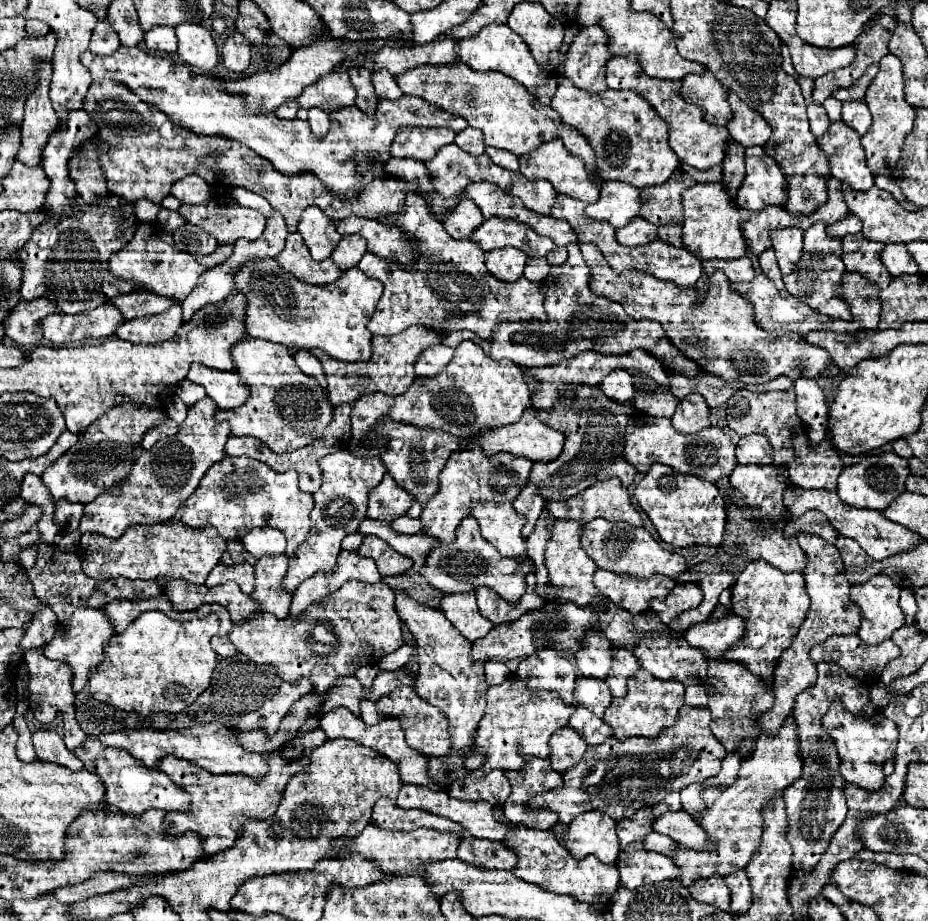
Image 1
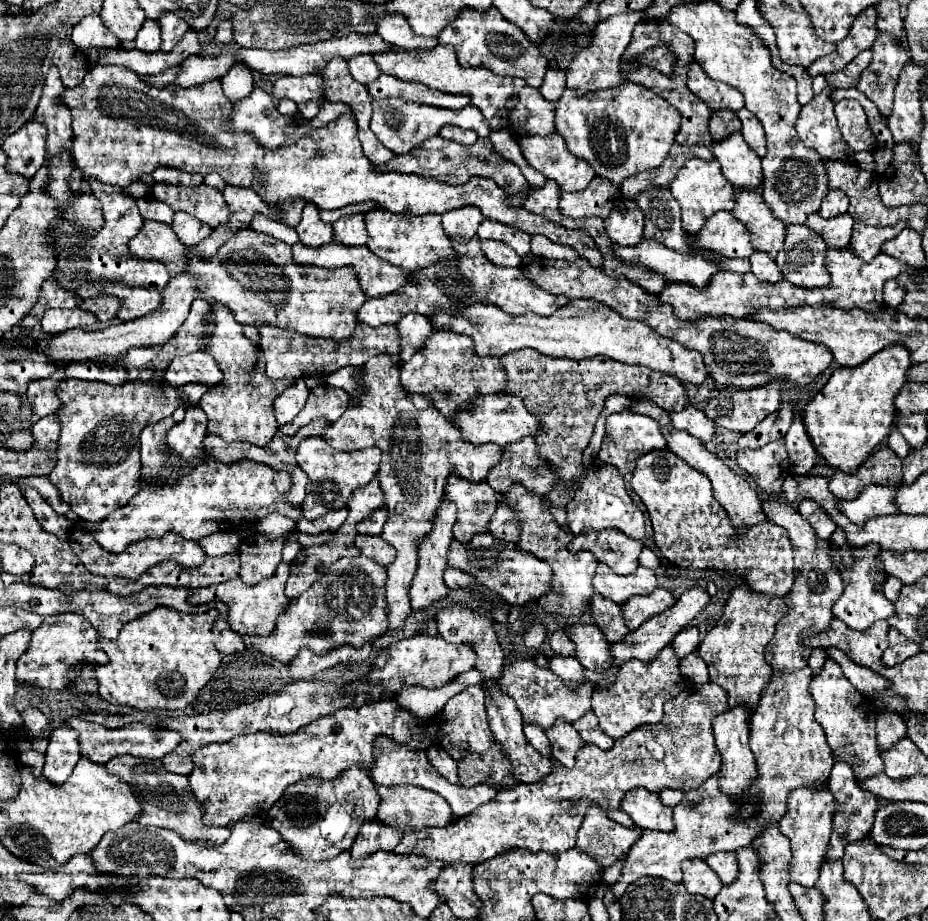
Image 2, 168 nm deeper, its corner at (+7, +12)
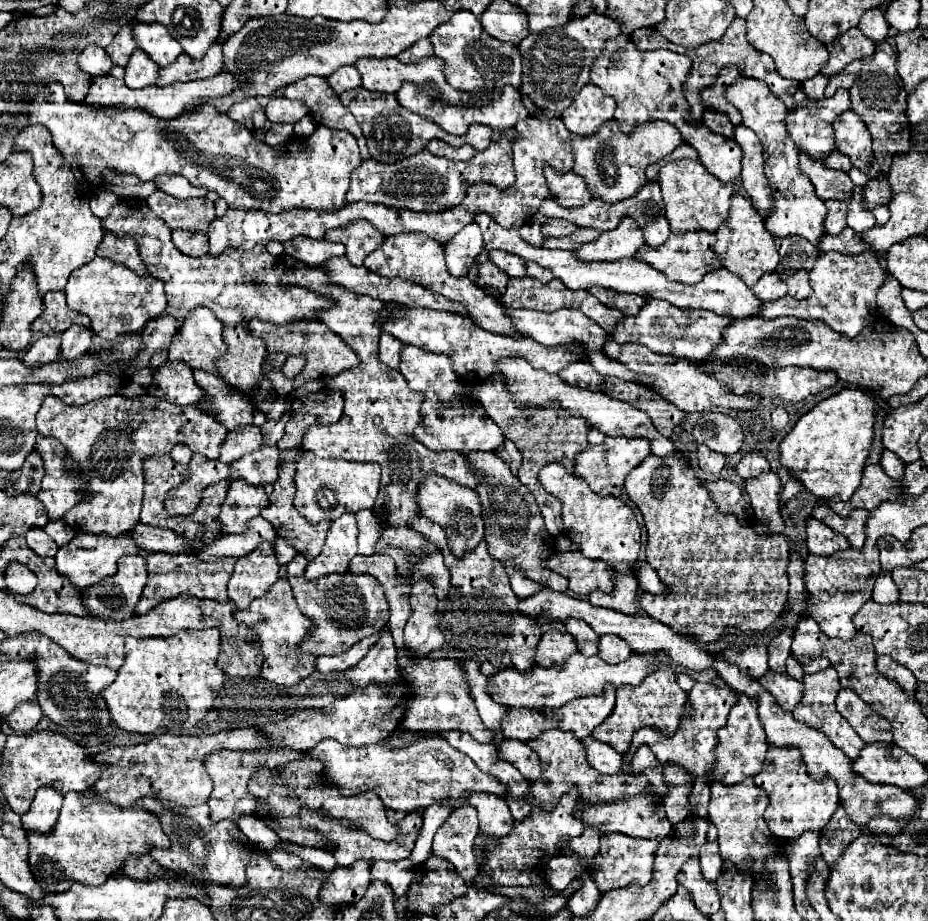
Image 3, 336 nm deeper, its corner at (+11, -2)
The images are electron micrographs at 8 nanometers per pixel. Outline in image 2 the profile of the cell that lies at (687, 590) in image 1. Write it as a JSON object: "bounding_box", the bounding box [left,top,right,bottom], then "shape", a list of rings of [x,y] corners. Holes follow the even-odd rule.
{"bounding_box":[622,587,676,631],"shape":[[[658,587],[654,593],[650,595],[634,595],[630,597],[622,607],[624,607],[624,619],[628,621],[628,629],[634,631],[638,629],[638,625],[642,625],[648,617],[662,613],[664,609],[672,607],[676,603],[674,595],[664,589]]]}

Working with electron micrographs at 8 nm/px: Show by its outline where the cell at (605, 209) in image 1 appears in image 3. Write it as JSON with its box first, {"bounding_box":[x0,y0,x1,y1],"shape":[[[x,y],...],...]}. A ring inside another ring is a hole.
{"bounding_box":[542,219,578,237],"shape":[[[548,219],[544,225],[542,225],[542,235],[544,237],[566,237],[570,233],[574,233],[578,227],[564,221],[564,219]]]}

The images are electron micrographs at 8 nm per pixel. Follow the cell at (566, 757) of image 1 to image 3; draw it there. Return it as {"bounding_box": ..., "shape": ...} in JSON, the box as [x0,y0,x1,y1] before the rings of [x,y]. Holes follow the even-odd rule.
{"bounding_box":[496,739,540,779],"shape":[[[506,739],[496,749],[496,755],[498,755],[498,759],[514,765],[524,775],[524,779],[536,779],[540,775],[540,765],[536,763],[536,753],[524,741]]]}

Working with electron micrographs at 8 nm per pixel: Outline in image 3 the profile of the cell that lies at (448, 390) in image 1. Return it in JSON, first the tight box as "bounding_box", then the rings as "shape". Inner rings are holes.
{"bounding_box":[400,345,472,403],"shape":[[[404,345],[400,355],[400,373],[414,391],[432,387],[444,403],[462,399],[472,391],[472,385],[452,371],[452,361],[446,355],[432,355],[418,347]]]}

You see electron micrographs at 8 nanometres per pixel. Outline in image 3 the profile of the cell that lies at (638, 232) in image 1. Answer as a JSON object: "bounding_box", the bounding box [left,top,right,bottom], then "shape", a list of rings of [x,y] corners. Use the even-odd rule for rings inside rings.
{"bounding_box":[576,217,644,263],"shape":[[[626,217],[612,231],[600,233],[598,239],[584,243],[576,249],[576,259],[584,263],[592,261],[616,261],[622,257],[634,257],[634,253],[644,245],[644,235],[634,219]]]}

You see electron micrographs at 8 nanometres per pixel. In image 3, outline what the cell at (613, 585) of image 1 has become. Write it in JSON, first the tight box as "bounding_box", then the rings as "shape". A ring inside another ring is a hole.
{"bounding_box":[588,573,640,615],"shape":[[[614,573],[612,579],[616,583],[614,593],[594,591],[592,595],[588,595],[588,601],[594,607],[606,607],[606,609],[614,609],[614,611],[620,611],[620,613],[626,613],[626,615],[634,615],[638,591],[640,591],[638,581],[632,575],[624,575],[624,573]]]}

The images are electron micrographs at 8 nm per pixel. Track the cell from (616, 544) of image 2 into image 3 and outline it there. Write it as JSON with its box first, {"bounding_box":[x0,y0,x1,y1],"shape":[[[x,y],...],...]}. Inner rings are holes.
{"bounding_box":[544,553,612,597],"shape":[[[554,553],[544,561],[544,567],[550,571],[562,575],[568,579],[568,589],[574,595],[586,597],[592,591],[600,589],[604,593],[612,591],[612,569],[608,569],[608,563],[600,559],[586,559],[580,553]]]}

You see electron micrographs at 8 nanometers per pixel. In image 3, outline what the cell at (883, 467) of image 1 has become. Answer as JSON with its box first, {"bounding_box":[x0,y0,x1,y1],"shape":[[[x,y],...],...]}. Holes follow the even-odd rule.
{"bounding_box":[822,465,902,517],"shape":[[[866,465],[863,471],[862,483],[852,495],[850,501],[840,501],[840,499],[830,499],[822,501],[828,507],[832,507],[834,513],[840,513],[840,517],[846,517],[852,509],[866,509],[872,511],[878,505],[882,505],[888,499],[896,499],[902,491],[902,485],[888,477],[884,469],[877,465]]]}

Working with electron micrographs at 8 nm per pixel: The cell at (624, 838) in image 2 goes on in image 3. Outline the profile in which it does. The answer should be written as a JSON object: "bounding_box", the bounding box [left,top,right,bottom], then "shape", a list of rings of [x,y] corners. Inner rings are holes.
{"bounding_box":[594,835,658,893],"shape":[[[604,835],[600,839],[600,853],[594,857],[604,871],[596,875],[596,887],[600,893],[628,887],[628,885],[646,885],[652,879],[652,869],[654,869],[654,857],[658,851],[658,841],[650,839],[632,839],[626,835]]]}

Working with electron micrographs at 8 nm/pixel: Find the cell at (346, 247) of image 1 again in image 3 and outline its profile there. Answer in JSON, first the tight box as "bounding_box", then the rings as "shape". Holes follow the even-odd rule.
{"bounding_box":[328,221,384,267],"shape":[[[354,221],[348,227],[328,229],[328,241],[340,241],[346,245],[346,257],[352,265],[360,267],[364,259],[384,243],[384,235],[368,221]]]}

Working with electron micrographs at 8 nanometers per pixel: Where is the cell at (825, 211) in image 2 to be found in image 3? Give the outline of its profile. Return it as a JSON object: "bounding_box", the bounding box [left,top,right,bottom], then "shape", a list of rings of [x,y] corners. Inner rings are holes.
{"bounding_box":[826,201,846,235],"shape":[[[826,201],[828,219],[826,219],[826,233],[840,235],[846,229],[846,209],[844,201]]]}

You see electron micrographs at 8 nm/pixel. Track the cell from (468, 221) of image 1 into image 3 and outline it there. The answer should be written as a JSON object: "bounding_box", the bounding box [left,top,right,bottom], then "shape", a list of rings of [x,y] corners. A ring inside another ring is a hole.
{"bounding_box":[444,223,482,277],"shape":[[[470,223],[468,227],[464,227],[452,239],[452,243],[448,243],[448,247],[444,247],[444,251],[446,251],[446,267],[448,267],[450,275],[454,275],[454,277],[468,275],[472,263],[482,253],[480,227],[476,223]]]}

